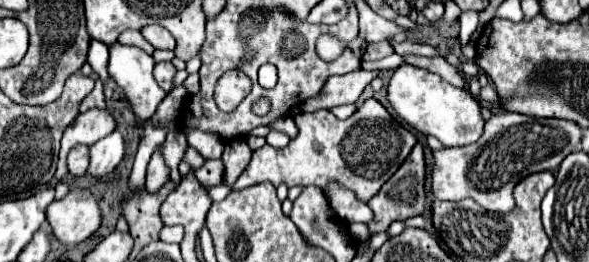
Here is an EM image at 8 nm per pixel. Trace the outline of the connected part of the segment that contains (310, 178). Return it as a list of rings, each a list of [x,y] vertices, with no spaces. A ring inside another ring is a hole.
[[[367,99],[345,121],[339,121],[327,109],[319,109],[313,113],[297,113],[293,115],[293,119],[299,129],[297,137],[291,139],[289,145],[283,149],[273,149],[271,145],[265,145],[253,151],[251,163],[231,185],[233,191],[263,181],[269,181],[275,187],[285,183],[287,187],[317,185],[323,189],[329,179],[337,179],[339,183],[355,191],[361,201],[369,201],[373,195],[379,193],[381,185],[399,169],[403,159],[417,143],[417,137],[409,129],[405,129],[403,137],[401,125],[377,99]]]

